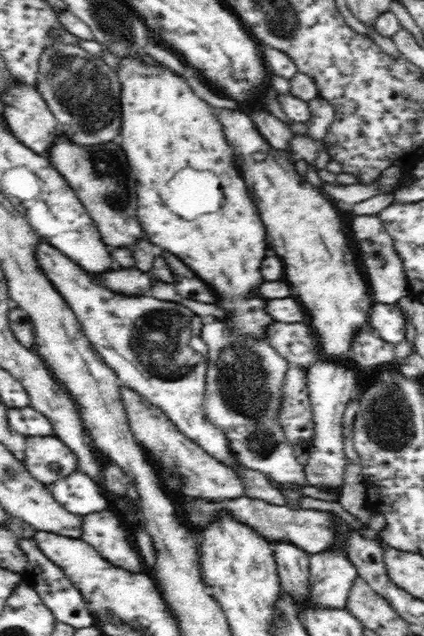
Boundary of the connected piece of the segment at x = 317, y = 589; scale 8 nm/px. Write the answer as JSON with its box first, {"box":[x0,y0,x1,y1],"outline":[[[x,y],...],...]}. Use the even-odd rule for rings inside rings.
{"box":[308,513,358,608],"outline":[[[331,513],[331,515],[333,515],[333,525],[335,525],[335,544],[333,544],[333,546],[331,546],[331,548],[329,548],[329,550],[325,550],[325,552],[317,552],[317,554],[313,554],[310,556],[310,578],[309,578],[309,598],[308,600],[310,600],[310,606],[314,606],[314,608],[346,608],[346,604],[347,604],[347,598],[349,595],[349,592],[351,591],[353,582],[355,579],[358,578],[357,575],[357,570],[355,569],[355,567],[353,567],[353,564],[351,564],[351,561],[349,561],[349,559],[347,559],[347,554],[346,552],[344,552],[344,540],[346,539],[346,534],[349,531],[352,531],[353,528],[349,527],[349,525],[347,523],[345,523],[345,521],[342,521],[339,517],[337,517],[334,513]]]}

